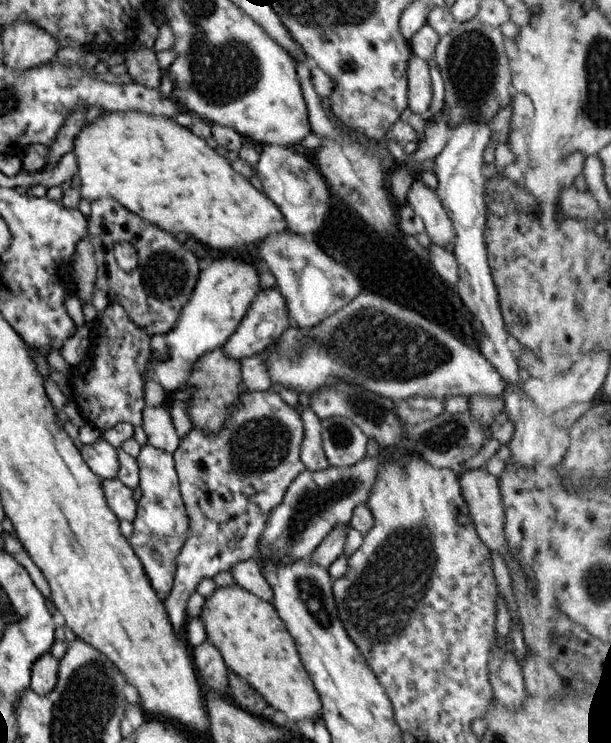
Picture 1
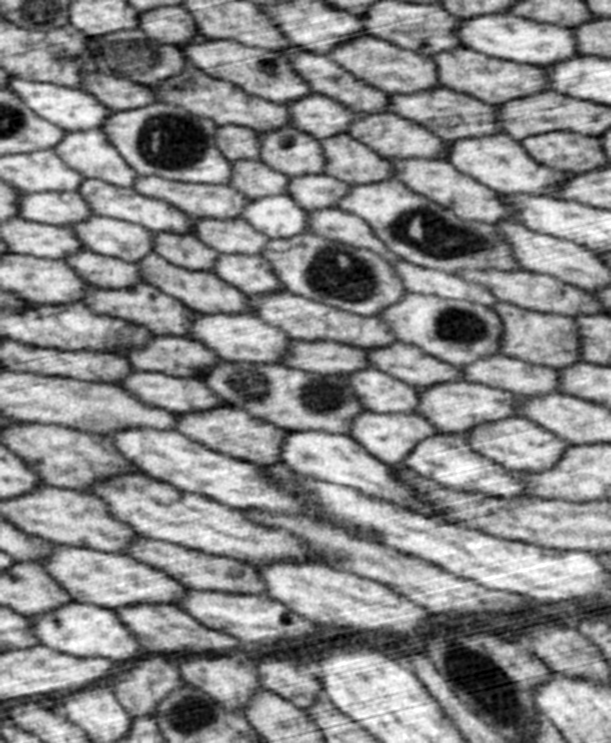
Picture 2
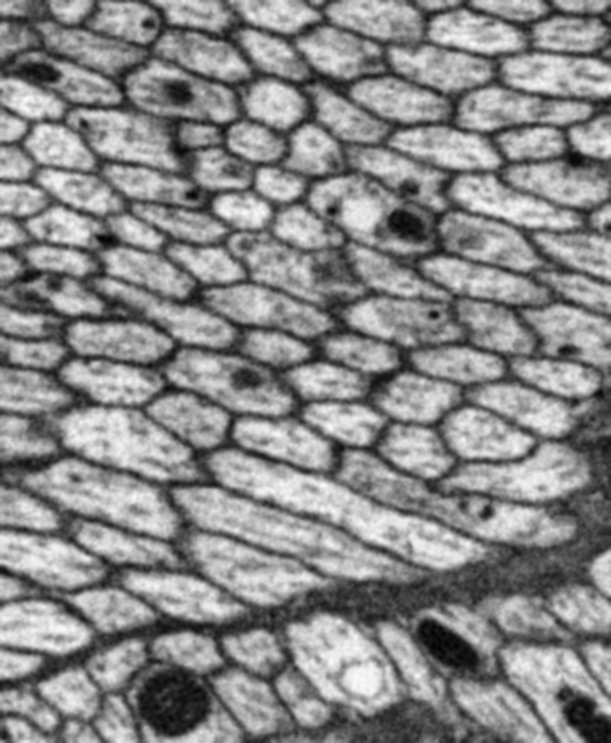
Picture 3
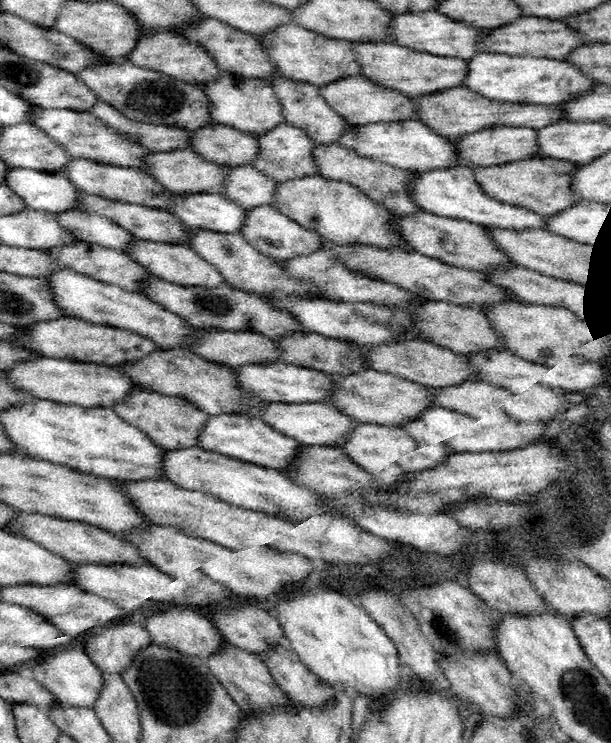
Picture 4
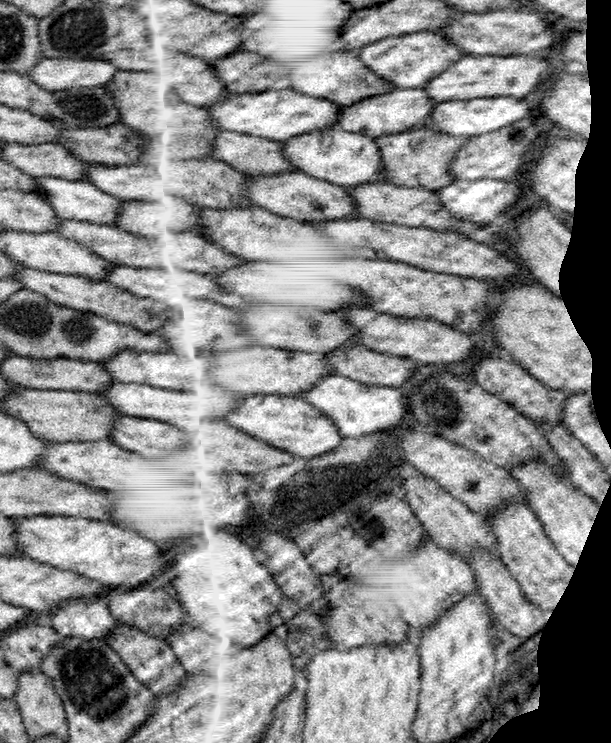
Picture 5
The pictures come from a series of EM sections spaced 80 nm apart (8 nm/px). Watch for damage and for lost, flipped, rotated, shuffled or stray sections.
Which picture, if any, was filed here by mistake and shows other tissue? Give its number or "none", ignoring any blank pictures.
1

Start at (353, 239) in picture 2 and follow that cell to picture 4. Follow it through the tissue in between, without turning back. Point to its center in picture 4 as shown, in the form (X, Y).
(270, 232)

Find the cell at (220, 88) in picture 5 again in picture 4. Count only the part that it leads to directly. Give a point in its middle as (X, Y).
(301, 106)

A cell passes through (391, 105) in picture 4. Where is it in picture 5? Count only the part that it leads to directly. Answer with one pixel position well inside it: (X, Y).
(242, 72)

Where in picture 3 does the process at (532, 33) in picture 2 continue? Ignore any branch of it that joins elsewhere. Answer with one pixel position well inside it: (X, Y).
(463, 29)

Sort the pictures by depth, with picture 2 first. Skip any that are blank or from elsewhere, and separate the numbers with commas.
2, 3, 4, 5

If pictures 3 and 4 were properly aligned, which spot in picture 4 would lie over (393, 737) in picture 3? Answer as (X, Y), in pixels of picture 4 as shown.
(405, 731)

